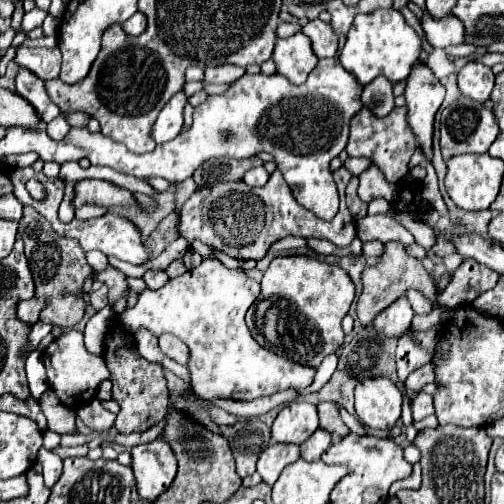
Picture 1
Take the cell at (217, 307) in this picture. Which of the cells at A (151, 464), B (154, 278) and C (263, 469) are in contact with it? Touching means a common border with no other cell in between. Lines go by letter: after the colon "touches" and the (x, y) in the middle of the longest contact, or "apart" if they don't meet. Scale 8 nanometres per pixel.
A: apart
B: touches (159, 288)
C: apart

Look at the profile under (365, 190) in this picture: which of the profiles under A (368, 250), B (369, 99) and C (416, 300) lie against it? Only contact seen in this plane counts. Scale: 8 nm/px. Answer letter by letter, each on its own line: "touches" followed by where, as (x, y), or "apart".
A: apart
B: apart
C: apart

